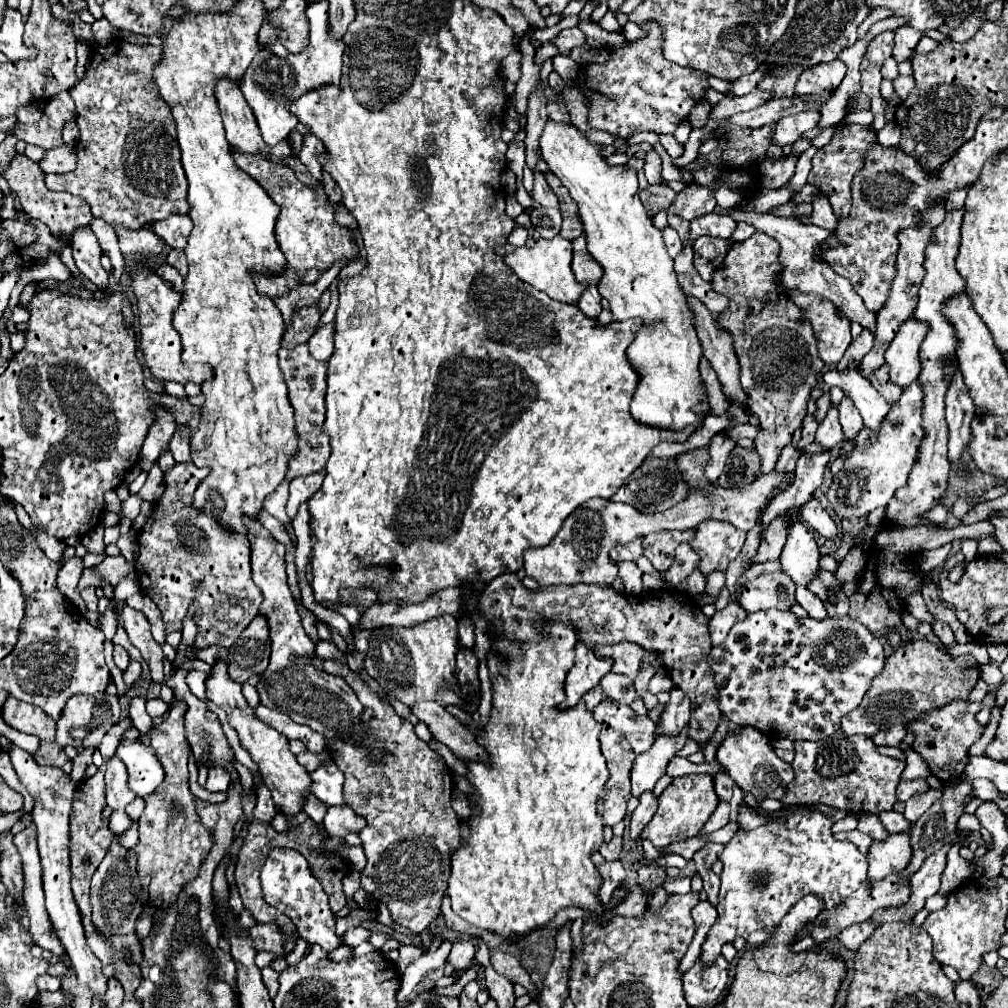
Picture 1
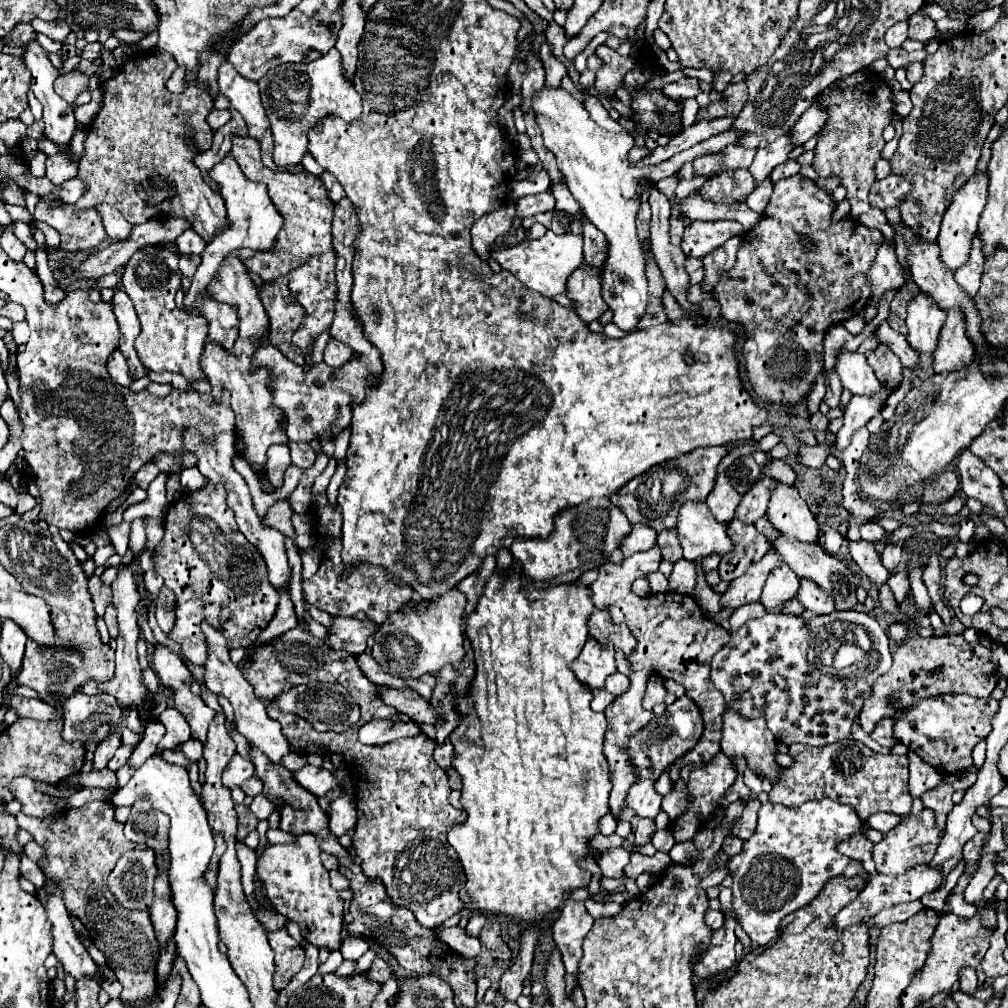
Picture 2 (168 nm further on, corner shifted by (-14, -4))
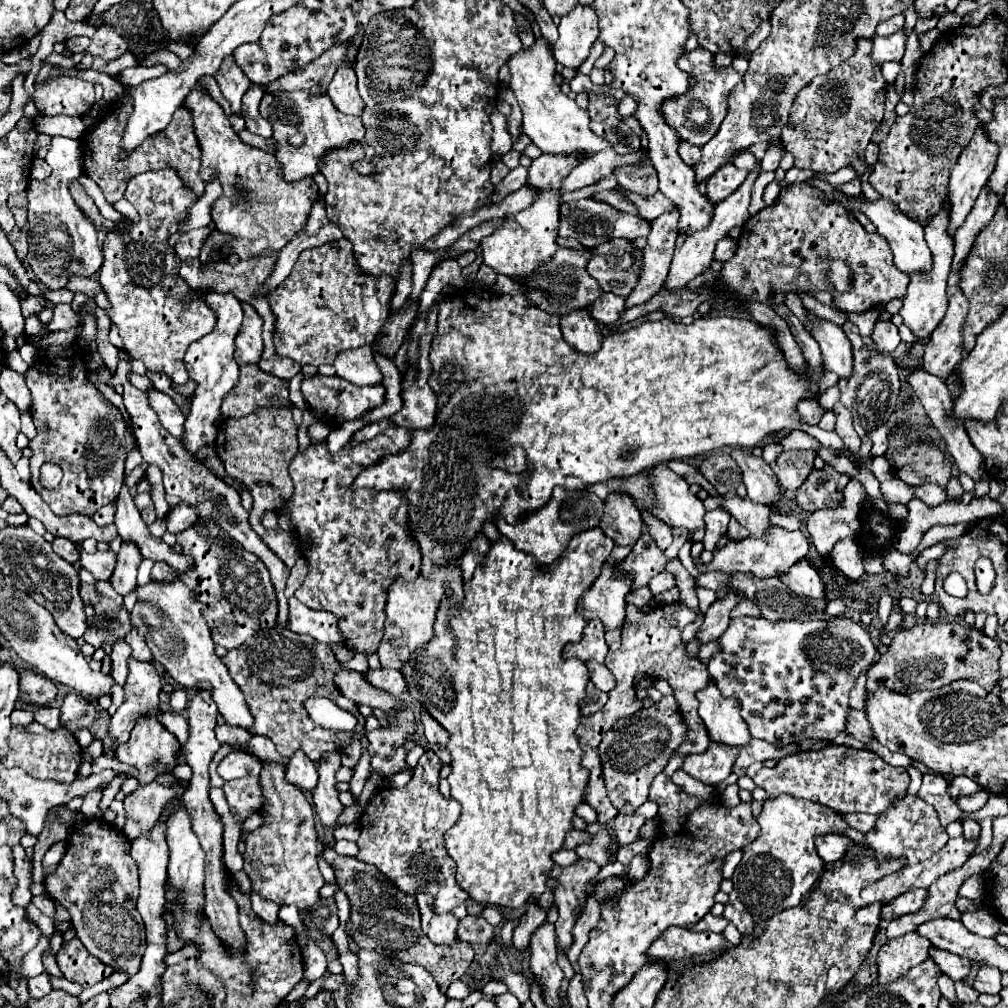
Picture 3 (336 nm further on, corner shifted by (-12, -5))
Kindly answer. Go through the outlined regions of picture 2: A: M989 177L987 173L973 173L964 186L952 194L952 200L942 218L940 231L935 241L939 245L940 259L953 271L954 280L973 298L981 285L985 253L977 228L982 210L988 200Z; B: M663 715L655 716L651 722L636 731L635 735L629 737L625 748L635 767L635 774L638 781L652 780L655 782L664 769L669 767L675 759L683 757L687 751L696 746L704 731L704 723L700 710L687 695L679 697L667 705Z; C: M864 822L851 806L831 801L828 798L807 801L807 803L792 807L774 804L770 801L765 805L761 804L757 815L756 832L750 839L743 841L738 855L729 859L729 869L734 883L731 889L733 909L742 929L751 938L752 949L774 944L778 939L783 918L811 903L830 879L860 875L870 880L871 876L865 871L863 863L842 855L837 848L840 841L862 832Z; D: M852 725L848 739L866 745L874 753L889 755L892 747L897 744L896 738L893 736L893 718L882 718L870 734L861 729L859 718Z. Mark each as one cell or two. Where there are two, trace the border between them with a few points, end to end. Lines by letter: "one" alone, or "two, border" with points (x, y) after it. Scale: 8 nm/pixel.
A: two, border (977, 236), (971, 240), (967, 260), (953, 271)
B: one
C: one
D: two, border (870, 734), (874, 740), (883, 746), (891, 748)

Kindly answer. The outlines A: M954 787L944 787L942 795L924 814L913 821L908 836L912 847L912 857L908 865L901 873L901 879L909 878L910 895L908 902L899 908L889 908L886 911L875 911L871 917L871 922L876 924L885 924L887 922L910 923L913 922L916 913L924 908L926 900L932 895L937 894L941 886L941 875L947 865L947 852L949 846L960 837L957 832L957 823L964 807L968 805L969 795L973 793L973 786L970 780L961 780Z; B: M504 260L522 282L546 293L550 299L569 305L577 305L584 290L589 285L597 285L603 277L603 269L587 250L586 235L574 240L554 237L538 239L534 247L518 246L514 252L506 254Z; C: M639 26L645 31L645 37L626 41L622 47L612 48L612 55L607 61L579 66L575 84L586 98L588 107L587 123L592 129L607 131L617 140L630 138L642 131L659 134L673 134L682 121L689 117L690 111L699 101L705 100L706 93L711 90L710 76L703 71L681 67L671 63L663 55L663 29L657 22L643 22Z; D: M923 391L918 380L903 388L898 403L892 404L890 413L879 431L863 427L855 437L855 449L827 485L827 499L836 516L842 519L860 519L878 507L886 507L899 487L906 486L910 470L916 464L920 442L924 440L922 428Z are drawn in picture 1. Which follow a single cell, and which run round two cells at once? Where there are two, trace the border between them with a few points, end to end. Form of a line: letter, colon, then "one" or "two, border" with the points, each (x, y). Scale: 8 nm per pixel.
A: two, border (948, 846), (943, 846), (931, 855), (909, 878)
B: two, border (571, 240), (571, 270), (578, 281), (584, 282), (588, 286)
C: one
D: one

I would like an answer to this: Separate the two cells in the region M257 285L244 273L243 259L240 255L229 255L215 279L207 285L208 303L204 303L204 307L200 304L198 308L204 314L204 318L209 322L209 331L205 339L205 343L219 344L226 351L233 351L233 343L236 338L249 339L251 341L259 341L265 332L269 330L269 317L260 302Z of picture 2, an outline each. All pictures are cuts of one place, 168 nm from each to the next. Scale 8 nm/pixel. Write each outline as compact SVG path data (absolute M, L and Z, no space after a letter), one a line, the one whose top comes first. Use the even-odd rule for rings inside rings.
M235 253L223 260L223 264L221 264L215 279L207 285L210 297L213 297L216 301L236 307L240 321L238 336L240 339L259 341L265 335L265 332L269 330L269 317L266 314L263 303L260 302L256 286L248 276L248 273L244 273L242 257L235 255Z
M208 296L208 303L204 307L200 304L198 308L209 322L209 331L205 343L219 344L226 351L233 351L233 343L239 336L239 315L236 307L216 301Z

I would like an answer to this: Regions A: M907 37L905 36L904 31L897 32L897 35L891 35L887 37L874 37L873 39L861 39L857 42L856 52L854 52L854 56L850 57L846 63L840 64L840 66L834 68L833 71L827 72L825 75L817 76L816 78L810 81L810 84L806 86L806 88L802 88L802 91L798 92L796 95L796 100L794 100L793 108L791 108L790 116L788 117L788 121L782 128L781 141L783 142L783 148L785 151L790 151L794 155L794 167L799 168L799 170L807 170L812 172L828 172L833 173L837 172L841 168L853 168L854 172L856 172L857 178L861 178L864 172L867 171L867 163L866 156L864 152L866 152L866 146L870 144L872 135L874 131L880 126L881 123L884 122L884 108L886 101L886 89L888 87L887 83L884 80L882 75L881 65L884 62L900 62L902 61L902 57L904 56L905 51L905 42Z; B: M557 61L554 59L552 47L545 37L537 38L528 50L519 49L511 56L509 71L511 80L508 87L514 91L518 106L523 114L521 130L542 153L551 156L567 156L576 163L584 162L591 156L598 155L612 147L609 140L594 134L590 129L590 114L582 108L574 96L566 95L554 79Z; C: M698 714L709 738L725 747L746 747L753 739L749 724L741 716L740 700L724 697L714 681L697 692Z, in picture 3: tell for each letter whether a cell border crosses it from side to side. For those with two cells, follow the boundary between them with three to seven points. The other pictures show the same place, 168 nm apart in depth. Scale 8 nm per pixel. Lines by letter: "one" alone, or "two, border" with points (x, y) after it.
A: two, border (873, 39), (869, 57), (880, 65)
B: one
C: one

